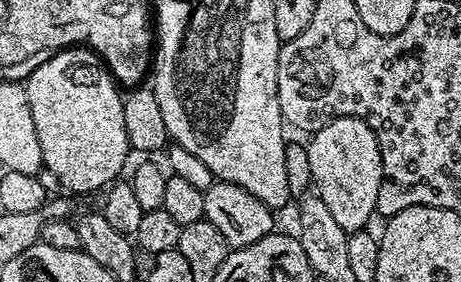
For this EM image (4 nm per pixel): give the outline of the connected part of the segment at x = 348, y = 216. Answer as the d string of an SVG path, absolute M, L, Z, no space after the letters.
M353 117L324 122L321 130L306 144L314 190L325 201L329 213L348 233L364 230L371 215L376 214L377 193L383 180L381 149L367 123Z

